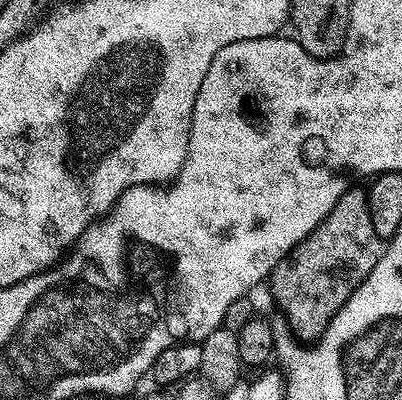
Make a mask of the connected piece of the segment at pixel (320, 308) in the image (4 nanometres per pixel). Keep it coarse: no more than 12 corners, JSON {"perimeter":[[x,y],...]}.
{"perimeter":[[352,185],[269,276],[311,345],[385,255]]}

